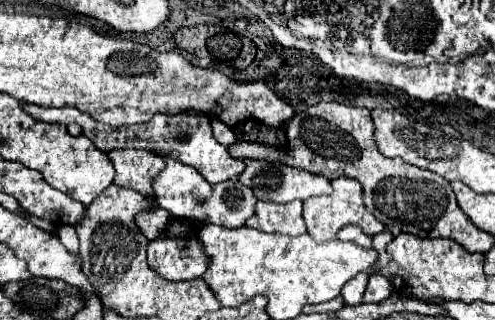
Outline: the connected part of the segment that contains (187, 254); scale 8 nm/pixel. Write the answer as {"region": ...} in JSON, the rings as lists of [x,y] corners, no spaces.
{"region":[[[197,235],[159,237],[151,241],[147,247],[147,261],[167,281],[201,277],[211,263]]]}

